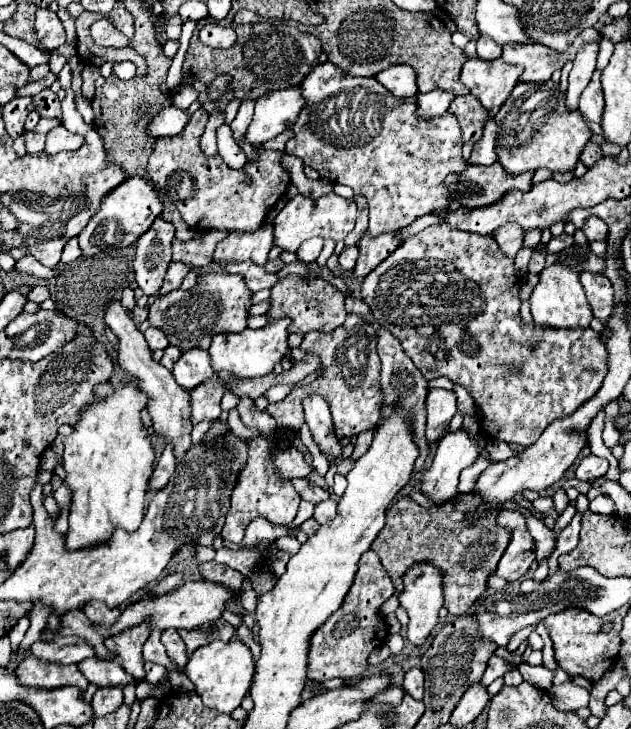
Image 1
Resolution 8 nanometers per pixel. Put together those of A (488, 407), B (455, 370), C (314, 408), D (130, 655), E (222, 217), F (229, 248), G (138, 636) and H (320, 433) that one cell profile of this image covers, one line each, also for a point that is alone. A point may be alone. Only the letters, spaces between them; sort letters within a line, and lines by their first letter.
A B
C H
D G
E
F

